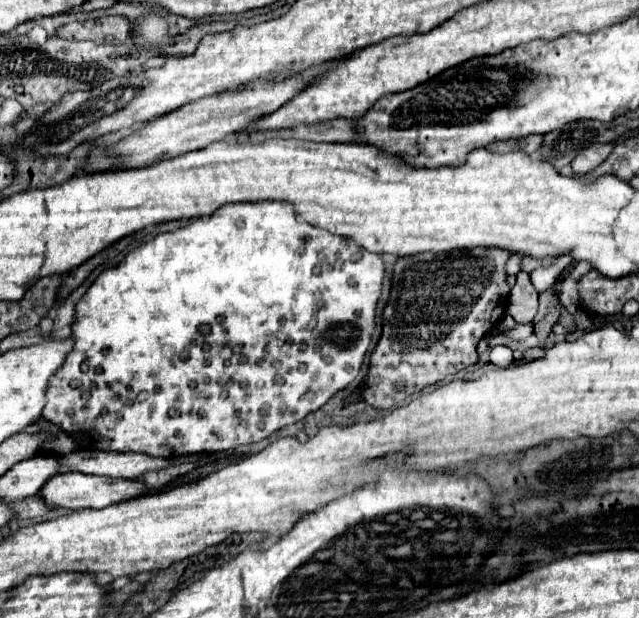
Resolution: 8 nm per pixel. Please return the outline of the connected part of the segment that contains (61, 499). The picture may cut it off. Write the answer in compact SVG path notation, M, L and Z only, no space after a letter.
M57 473L51 479L47 479L47 483L41 487L39 495L51 507L63 507L63 509L75 511L75 509L87 509L87 507L101 509L107 505L129 501L129 499L143 495L143 491L145 491L145 487L141 483L127 481L127 479L109 479L109 477L83 475L83 473Z

